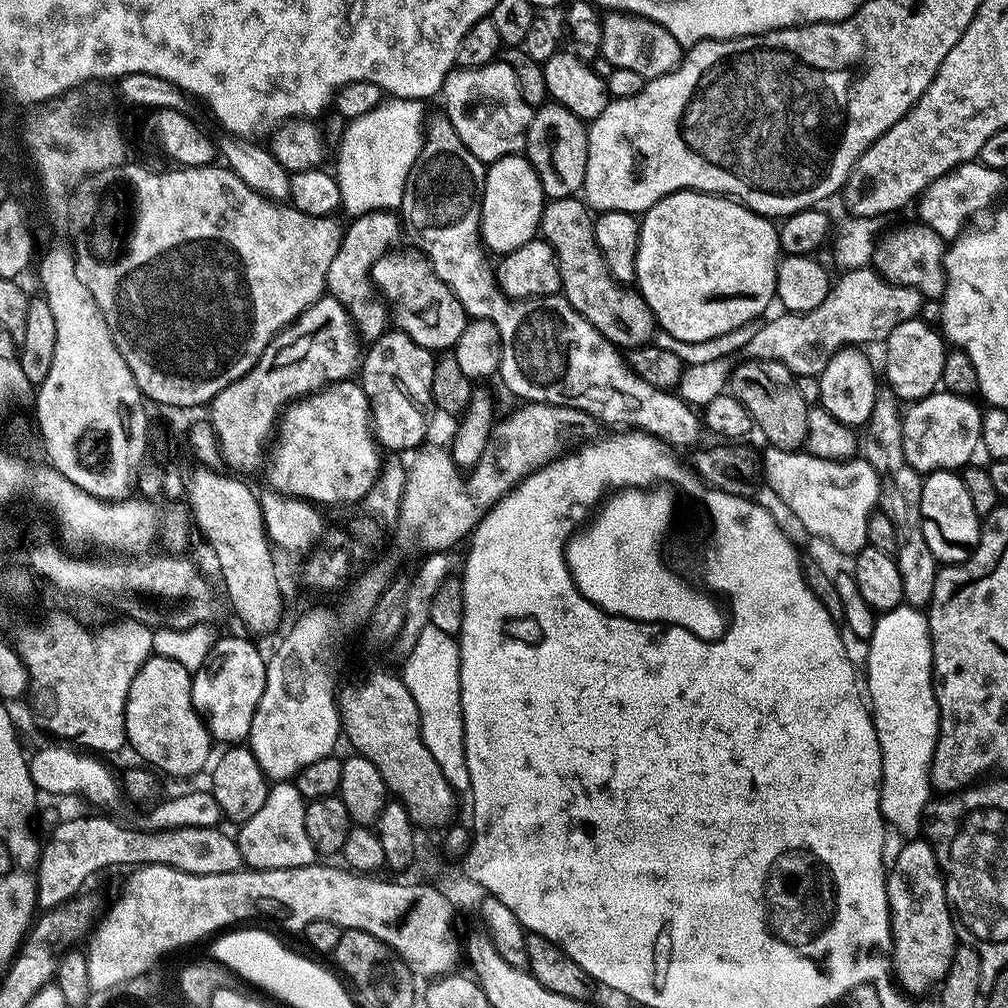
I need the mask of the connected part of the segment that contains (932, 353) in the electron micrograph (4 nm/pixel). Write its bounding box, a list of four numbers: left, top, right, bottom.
[882,318,949,402]

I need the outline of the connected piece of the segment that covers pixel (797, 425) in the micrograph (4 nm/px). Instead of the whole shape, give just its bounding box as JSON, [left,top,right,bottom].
[730,358,809,449]

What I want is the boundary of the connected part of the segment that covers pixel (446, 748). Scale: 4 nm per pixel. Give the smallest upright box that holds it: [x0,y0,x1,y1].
[402,626,470,793]

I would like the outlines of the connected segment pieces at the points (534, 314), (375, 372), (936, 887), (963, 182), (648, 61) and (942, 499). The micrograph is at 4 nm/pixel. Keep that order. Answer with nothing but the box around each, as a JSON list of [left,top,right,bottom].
[[398,118,702,449],[358,330,436,454],[888,838,958,994],[919,162,1005,242],[598,12,685,81],[922,471,982,565]]

